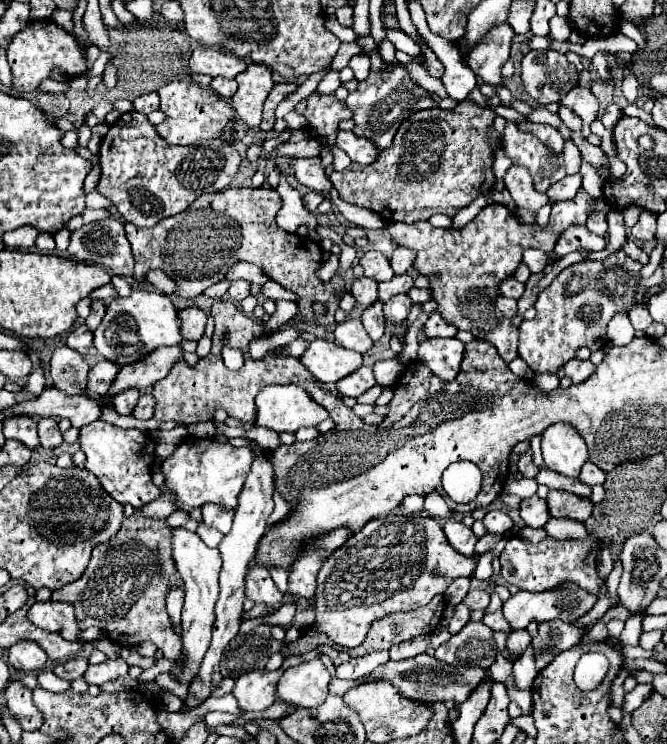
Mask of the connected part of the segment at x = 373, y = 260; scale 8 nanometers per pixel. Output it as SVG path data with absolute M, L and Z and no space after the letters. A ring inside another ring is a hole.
M366 252L360 258L360 264L364 268L364 274L368 278L374 278L376 282L384 282L384 280L390 280L394 276L388 258L384 254L380 254L380 252Z

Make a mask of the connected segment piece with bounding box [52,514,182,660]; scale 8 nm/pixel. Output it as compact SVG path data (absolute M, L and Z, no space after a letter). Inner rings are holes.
M132 514L124 518L116 536L94 548L86 572L76 582L52 592L52 600L74 606L80 630L98 626L122 646L138 646L144 640L152 640L164 658L178 660L182 640L174 634L164 606L166 588L170 584L182 586L170 554L170 528Z

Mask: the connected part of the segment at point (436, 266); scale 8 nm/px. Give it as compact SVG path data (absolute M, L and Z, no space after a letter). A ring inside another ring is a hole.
M580 188L574 200L556 202L552 206L550 222L544 230L540 230L536 224L522 224L502 204L488 204L472 222L468 222L460 230L434 228L428 222L390 222L386 228L392 236L392 242L416 250L414 270L430 278L430 288L434 292L434 300L438 302L438 312L460 330L468 330L476 338L496 346L502 358L514 358L518 346L518 330L510 320L502 316L502 312L498 312L494 304L494 298L498 296L498 282L514 274L514 270L522 262L522 252L526 248L552 252L560 232L564 232L568 226L584 226L592 204L594 198L590 198Z

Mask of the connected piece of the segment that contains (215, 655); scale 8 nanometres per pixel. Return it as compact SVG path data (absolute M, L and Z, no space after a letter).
M256 456L252 462L252 468L246 476L244 488L238 496L238 508L234 514L234 526L230 530L230 534L226 534L218 546L220 556L222 556L222 570L220 570L220 598L216 602L216 622L212 628L212 642L210 648L202 660L200 672L196 676L196 680L190 684L190 692L192 696L186 700L188 706L198 706L200 702L204 702L210 696L210 690L222 680L220 676L220 658L224 648L228 646L228 642L238 634L238 620L240 620L240 612L242 612L242 604L244 604L244 578L248 574L248 566L256 554L258 542L266 532L266 520L270 516L270 512L274 510L274 502L272 502L272 494L274 494L274 470L272 464L264 458L264 456Z

